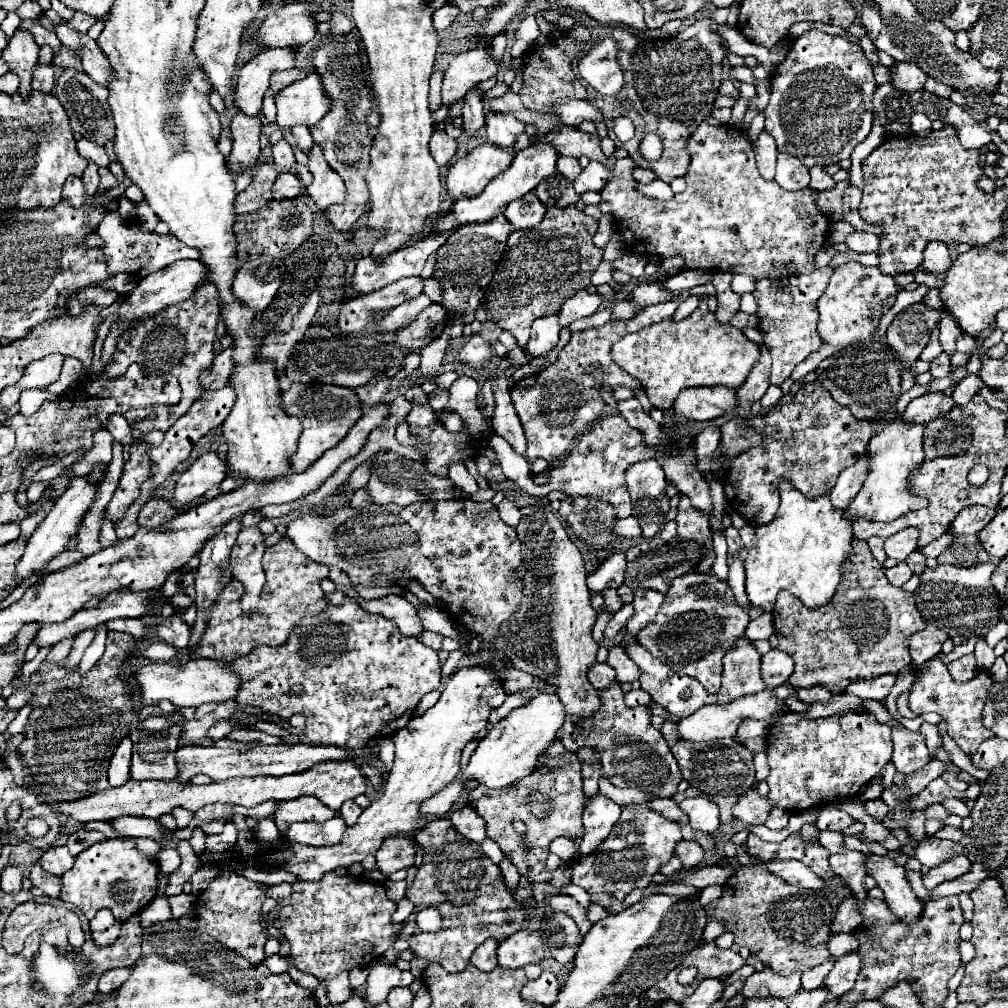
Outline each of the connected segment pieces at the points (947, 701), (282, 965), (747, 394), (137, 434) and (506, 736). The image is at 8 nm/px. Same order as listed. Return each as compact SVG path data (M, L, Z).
M933 657L931 661L925 663L925 669L919 667L915 671L915 677L917 679L909 691L909 709L917 715L923 715L929 711L939 713L943 721L947 721L949 725L949 737L961 747L961 751L965 751L967 755L973 755L985 739L993 737L993 733L981 725L981 711L987 701L989 687L993 685L993 679L989 677L989 673L981 671L969 683L957 683L949 675L947 665L939 657Z
M271 955L271 957L265 959L265 965L271 973L281 975L281 973L287 973L293 967L293 959L291 957L281 957L281 955Z
M765 345L760 346L761 359L749 373L745 383L736 390L737 405L743 411L749 411L755 401L759 401L769 387L769 371L771 371L771 356Z
M133 430L133 437L135 439L141 439L148 441L153 445L159 445L164 439L164 433L158 430L151 431L149 433L143 434L139 430Z
M541 693L527 705L513 709L507 717L493 723L493 727L487 731L487 735L479 741L477 749L473 751L467 769L459 773L457 779L449 783L449 787L433 795L433 799L427 799L427 803L421 805L421 813L443 815L451 811L453 803L463 795L465 779L477 779L487 787L499 789L529 775L537 765L537 757L549 747L549 743L553 743L555 733L561 729L563 721L565 721L565 707L561 707L561 699L555 693Z

